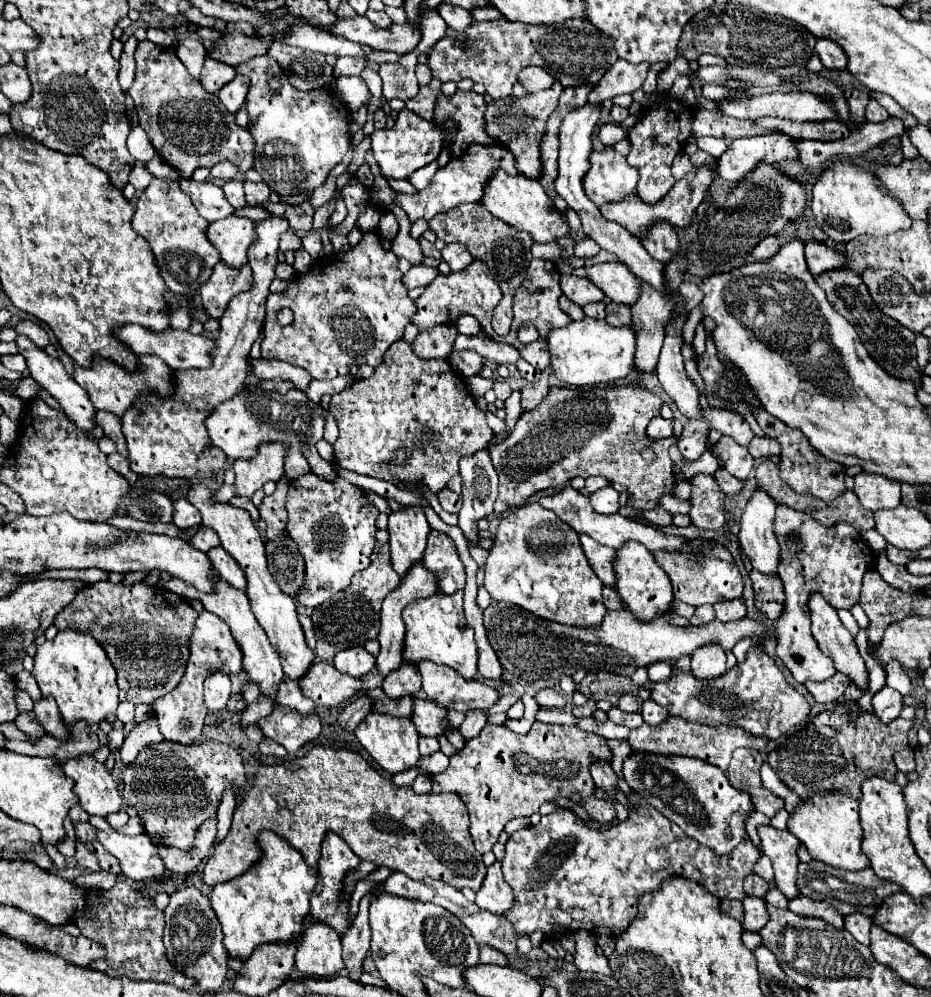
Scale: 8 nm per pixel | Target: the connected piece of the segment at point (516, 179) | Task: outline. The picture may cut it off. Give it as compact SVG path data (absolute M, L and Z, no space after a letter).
M499 169L487 183L481 203L487 207L491 215L503 219L505 223L509 223L511 227L519 231L527 231L535 243L551 243L551 241L557 241L569 235L569 225L567 225L565 215L555 209L553 201L547 197L541 183L521 173L509 175Z

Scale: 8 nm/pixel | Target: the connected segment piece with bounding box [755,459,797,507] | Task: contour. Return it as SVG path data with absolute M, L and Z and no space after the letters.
M769 459L755 467L755 481L757 489L769 493L769 497L773 497L777 505L797 505L797 495L777 477L777 465Z

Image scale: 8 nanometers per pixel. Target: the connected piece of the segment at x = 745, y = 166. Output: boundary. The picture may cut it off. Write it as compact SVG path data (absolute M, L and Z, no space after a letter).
M771 131L753 139L731 141L717 161L717 175L725 181L743 181L759 163L781 163L799 159L799 139Z

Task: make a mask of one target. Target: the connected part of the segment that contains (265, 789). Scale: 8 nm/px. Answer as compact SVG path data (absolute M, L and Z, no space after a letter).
M313 747L305 757L299 757L299 759L293 759L293 761L287 761L287 763L279 763L279 765L263 765L259 769L259 773L255 775L255 785L253 789L245 795L245 799L235 807L235 813L233 813L233 825L231 825L231 831L229 835L215 847L213 855L207 859L205 863L205 869L203 869L203 881L211 887L215 887L217 883L225 883L225 881L231 881L239 875L243 875L247 869L253 867L253 863L263 855L259 843L257 843L257 837L261 831L273 831L277 835L283 835L291 847L295 847L303 857L305 857L305 863L315 869L317 873L317 861L319 861L319 853L321 853L321 843L323 839L327 837L329 831L337 833L349 847L355 855L359 855L359 859L363 861L371 861L375 865L383 865L383 867L389 867L393 871L403 871L405 875L409 875L411 879L425 879L425 877L433 877L433 879L441 879L445 881L447 885L455 887L455 889L463 889L463 887L469 887L473 891L477 891L485 879L485 863L481 859L481 855L477 853L473 841L471 841L471 833L469 833L469 813L467 813L467 807L463 805L463 801L459 801L459 795L457 793L443 793L443 795L433 795L433 793L427 793L427 795L415 795L411 791L411 787L395 787L389 779L385 779L379 771L375 771L361 755L357 753L351 753L351 751L341 751L341 749L331 749L331 747Z

